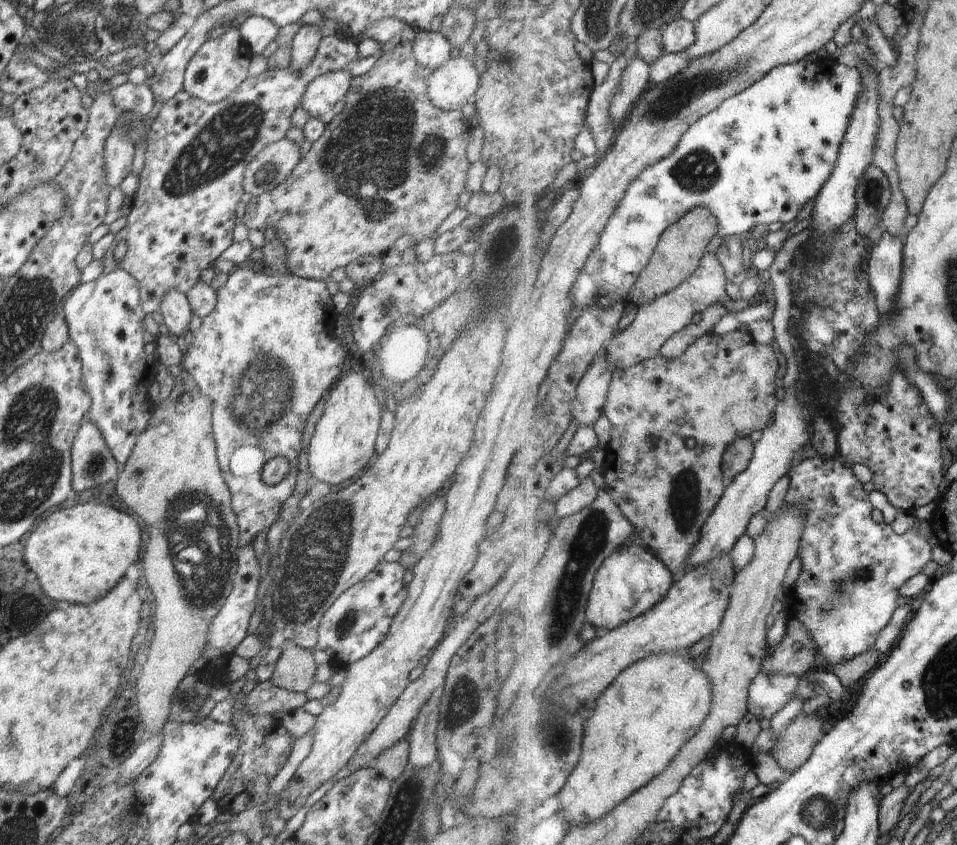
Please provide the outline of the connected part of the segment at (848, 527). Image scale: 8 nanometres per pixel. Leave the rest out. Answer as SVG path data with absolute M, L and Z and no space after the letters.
M821 455L805 458L788 474L790 483L784 497L783 509L786 510L786 506L791 505L802 506L807 512L799 554L804 567L795 589L800 606L793 615L808 624L821 655L824 655L829 663L855 659L876 648L880 632L890 624L898 608L901 588L926 568L926 564L932 560L933 546L922 534L918 534L916 525L905 535L900 535L892 524L876 522L872 516L874 504L864 488L864 483L854 474L852 468L843 466L834 458Z

